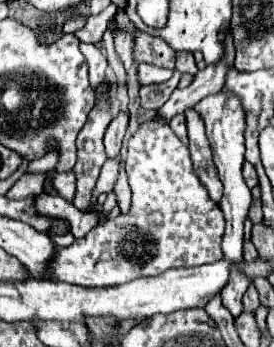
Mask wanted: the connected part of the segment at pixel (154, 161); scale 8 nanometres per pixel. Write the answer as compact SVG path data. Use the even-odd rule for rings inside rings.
M152 117L150 121L142 123L140 129L130 137L126 173L132 187L130 211L126 215L118 215L96 225L86 237L76 239L70 247L58 249L54 261L50 263L52 277L82 287L116 287L130 283L138 277L160 275L162 271L174 267L196 267L204 263L214 263L224 257L220 247L224 235L222 209L208 197L206 187L194 173L188 147L174 135L166 119Z

